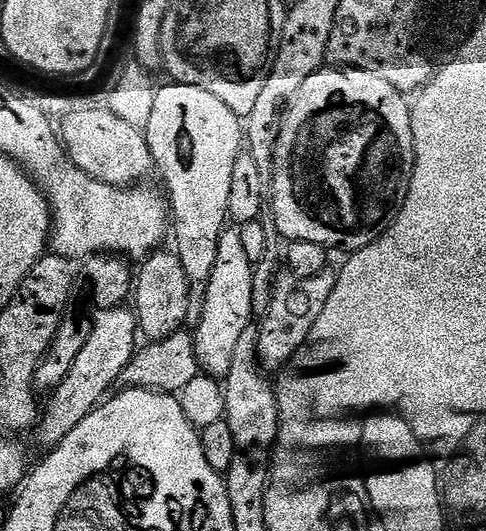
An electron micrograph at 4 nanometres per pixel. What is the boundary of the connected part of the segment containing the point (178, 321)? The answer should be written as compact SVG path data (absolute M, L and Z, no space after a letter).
M157 250L153 255L146 256L135 276L135 315L140 335L146 341L171 338L171 334L185 328L187 318L188 294L191 285L187 278L187 270L183 270L183 262L177 257L176 251Z

